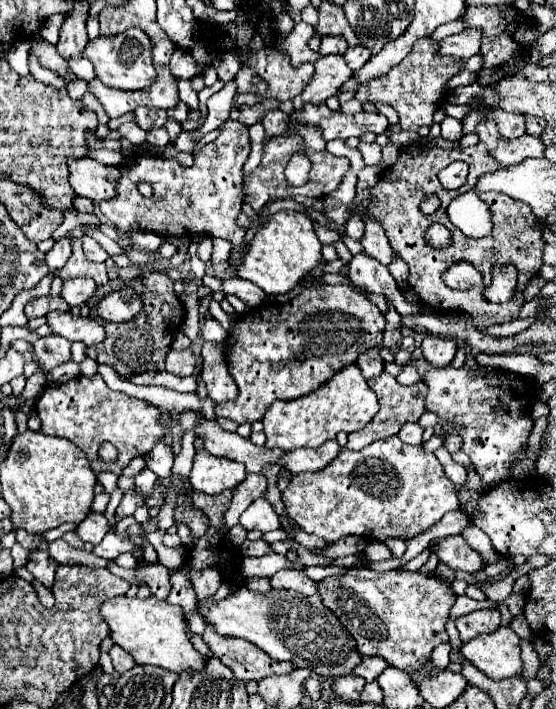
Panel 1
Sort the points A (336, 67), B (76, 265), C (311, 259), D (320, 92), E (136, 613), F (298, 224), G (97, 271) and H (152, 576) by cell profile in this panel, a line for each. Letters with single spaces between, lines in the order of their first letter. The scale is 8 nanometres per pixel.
A D
B G
C F
E
H

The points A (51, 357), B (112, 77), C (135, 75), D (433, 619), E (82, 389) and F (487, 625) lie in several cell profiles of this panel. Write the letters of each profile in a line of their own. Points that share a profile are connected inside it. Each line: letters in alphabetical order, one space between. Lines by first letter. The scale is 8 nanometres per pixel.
A
B C
D
E
F

